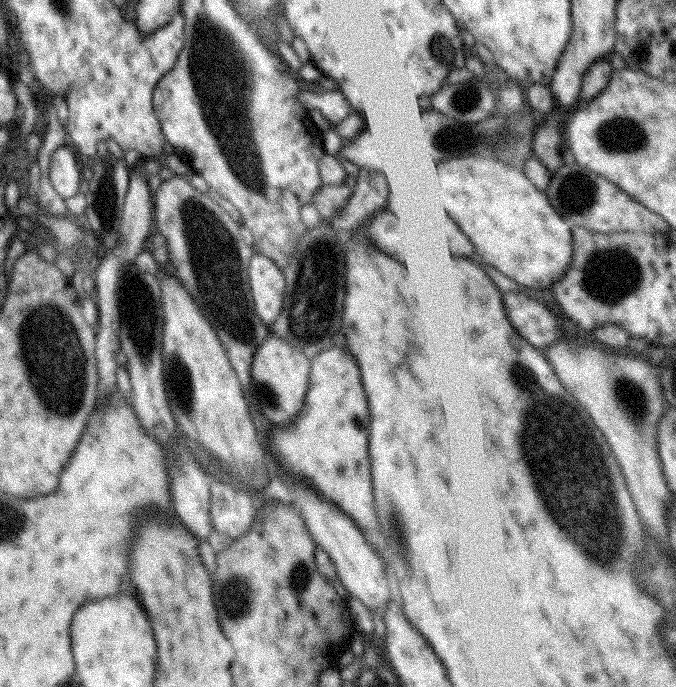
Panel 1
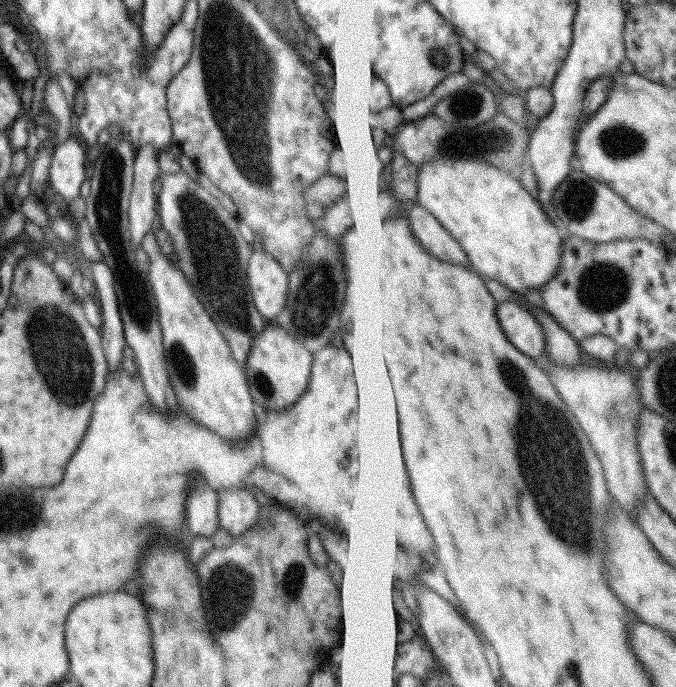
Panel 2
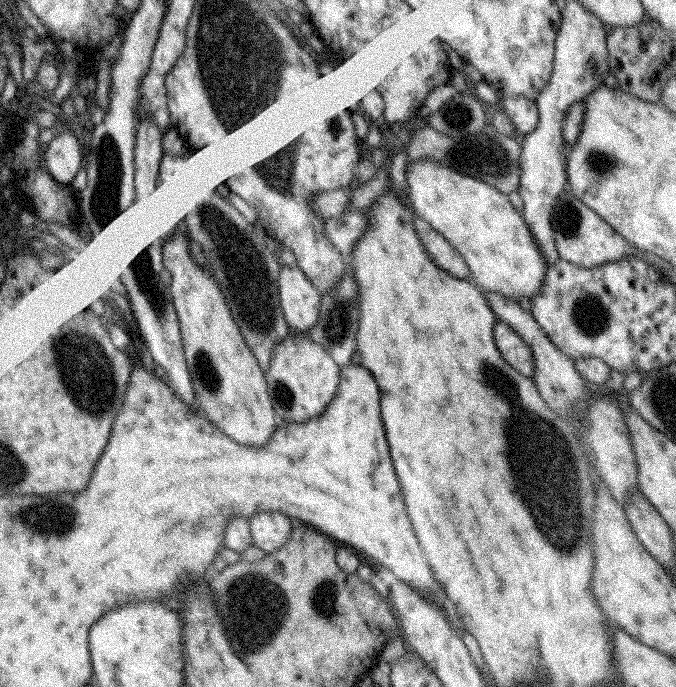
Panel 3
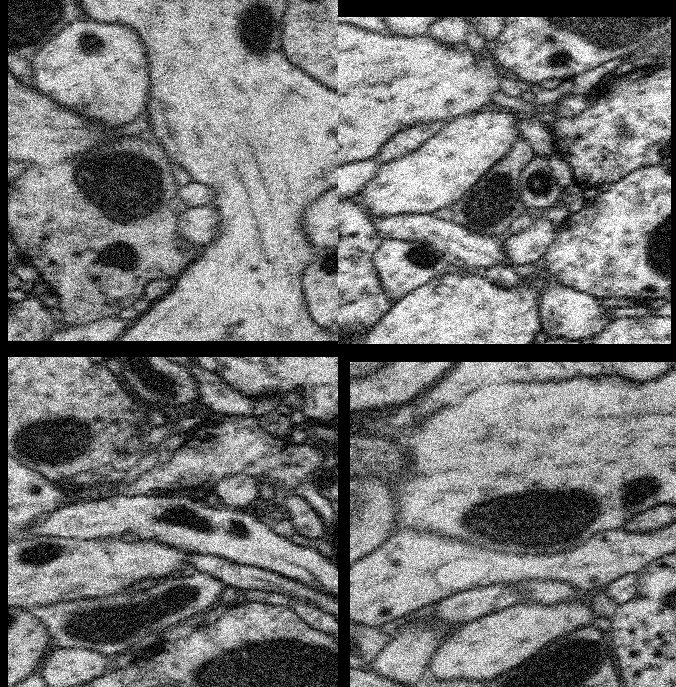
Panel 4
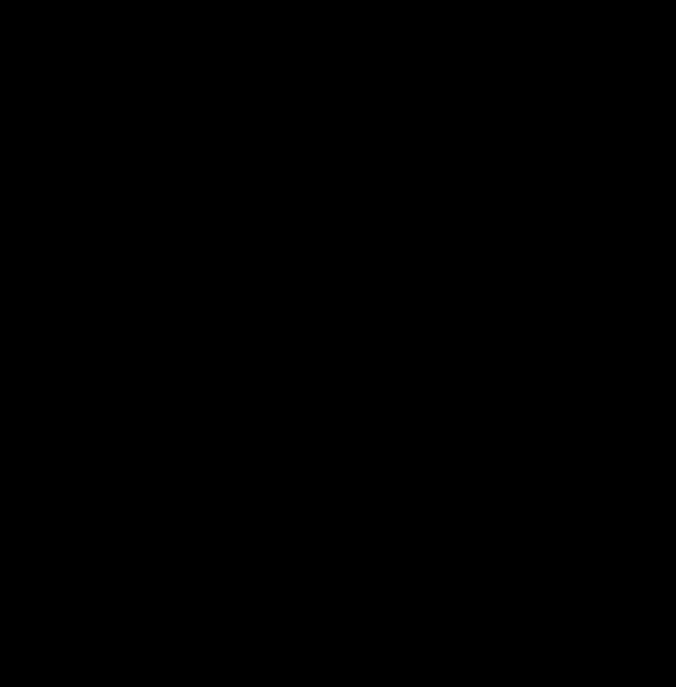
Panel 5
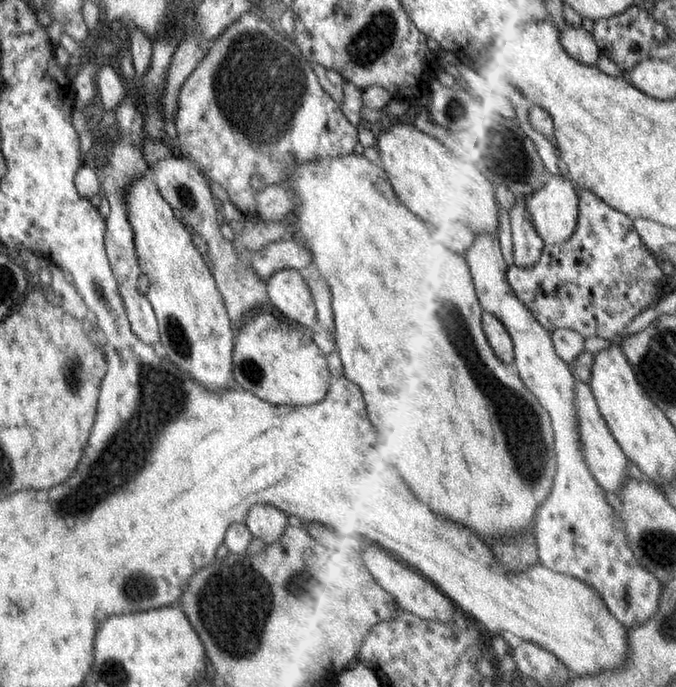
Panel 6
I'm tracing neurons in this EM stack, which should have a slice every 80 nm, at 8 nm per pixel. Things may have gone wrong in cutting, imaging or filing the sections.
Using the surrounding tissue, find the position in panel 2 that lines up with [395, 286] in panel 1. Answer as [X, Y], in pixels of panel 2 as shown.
[422, 281]

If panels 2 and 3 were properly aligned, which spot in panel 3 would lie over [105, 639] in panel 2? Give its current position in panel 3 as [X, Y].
[129, 647]

